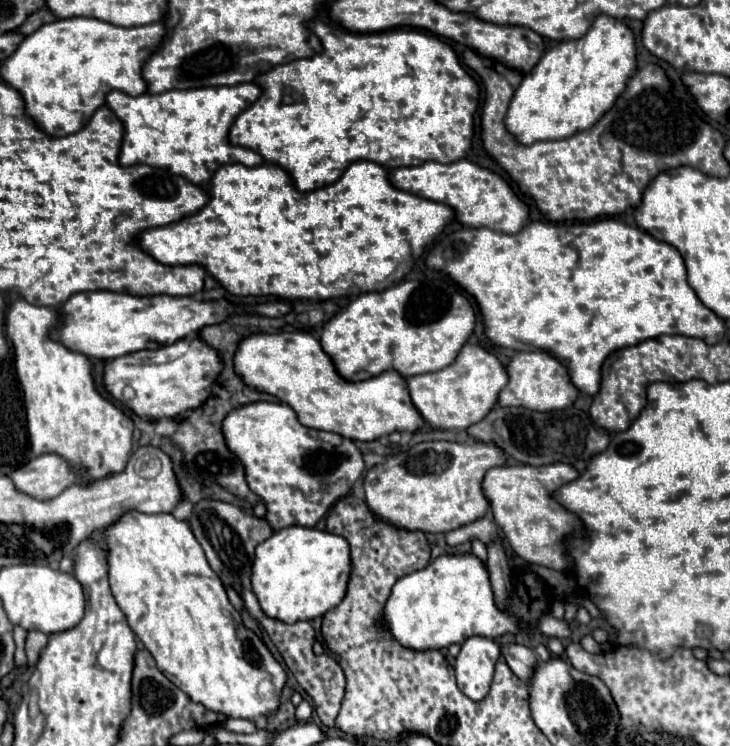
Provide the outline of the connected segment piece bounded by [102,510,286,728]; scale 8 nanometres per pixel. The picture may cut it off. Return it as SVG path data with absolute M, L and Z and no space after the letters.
M128 510L116 524L110 524L104 530L102 538L104 550L108 552L108 580L116 604L168 680L184 690L190 700L204 704L212 712L222 712L230 718L250 718L258 728L266 728L268 716L280 704L286 672L264 642L242 624L240 614L226 596L226 588L206 562L202 546L194 540L188 522L178 520L168 512L144 514Z

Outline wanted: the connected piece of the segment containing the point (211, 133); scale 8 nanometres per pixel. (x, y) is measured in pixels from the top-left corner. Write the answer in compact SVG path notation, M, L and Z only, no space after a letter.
M254 82L216 88L168 90L160 94L146 92L140 96L112 90L106 96L106 104L124 122L124 140L118 162L122 166L148 164L154 168L166 168L202 188L210 186L210 180L220 166L236 162L244 166L260 166L264 164L260 154L234 146L228 138L236 116L254 104L260 94L262 88Z

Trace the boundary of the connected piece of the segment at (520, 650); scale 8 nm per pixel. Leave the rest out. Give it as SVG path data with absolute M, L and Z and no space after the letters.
M508 642L508 644L500 644L500 650L502 650L502 656L506 660L506 664L510 666L510 670L524 682L530 680L532 672L534 672L534 666L538 662L536 654L522 646L522 644L516 644L516 642Z

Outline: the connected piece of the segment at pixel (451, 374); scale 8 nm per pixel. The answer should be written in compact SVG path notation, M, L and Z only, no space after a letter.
M466 344L454 364L438 372L406 378L406 382L414 406L428 424L440 430L466 430L468 426L480 422L496 406L496 392L504 388L504 366L480 344Z

